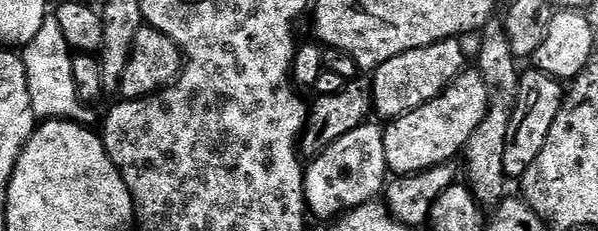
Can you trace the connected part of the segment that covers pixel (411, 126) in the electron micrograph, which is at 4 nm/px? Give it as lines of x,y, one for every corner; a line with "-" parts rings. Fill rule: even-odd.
464,70
440,96
383,128
388,169
401,177
454,161
485,118
489,104
489,90
482,74
478,70

